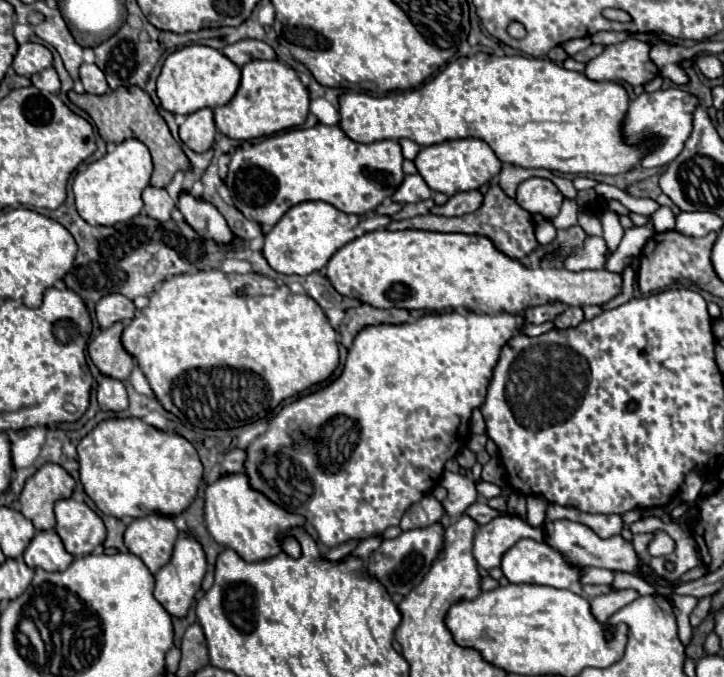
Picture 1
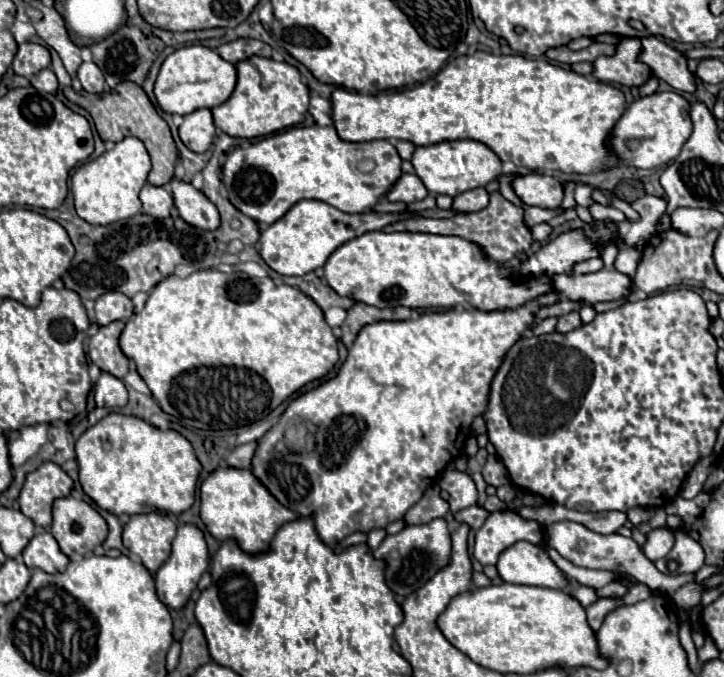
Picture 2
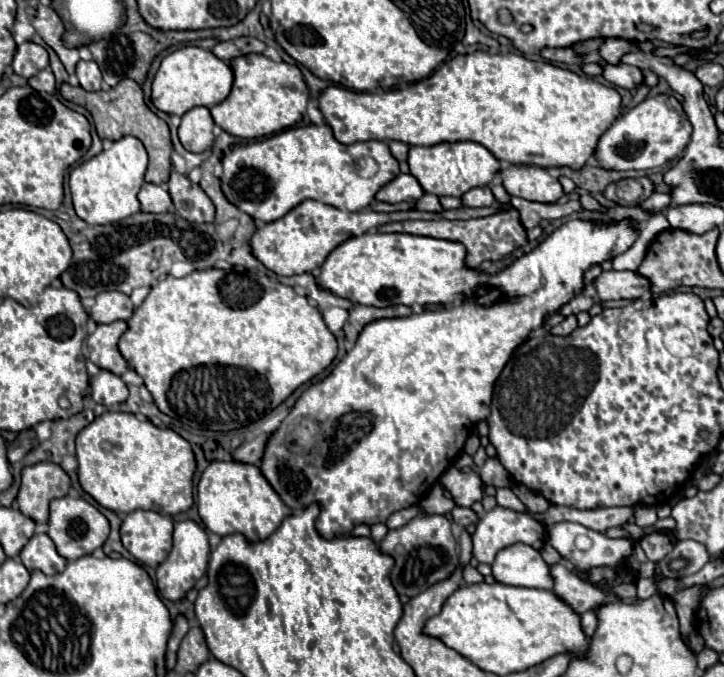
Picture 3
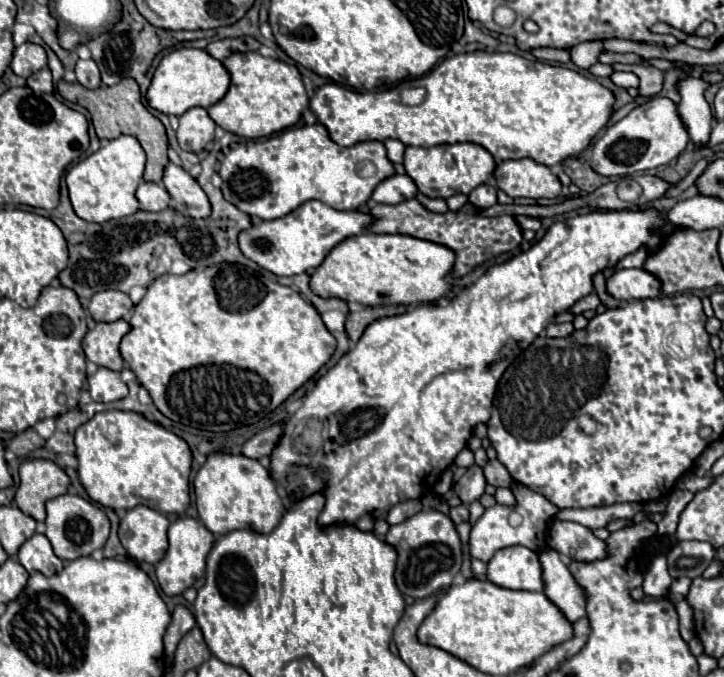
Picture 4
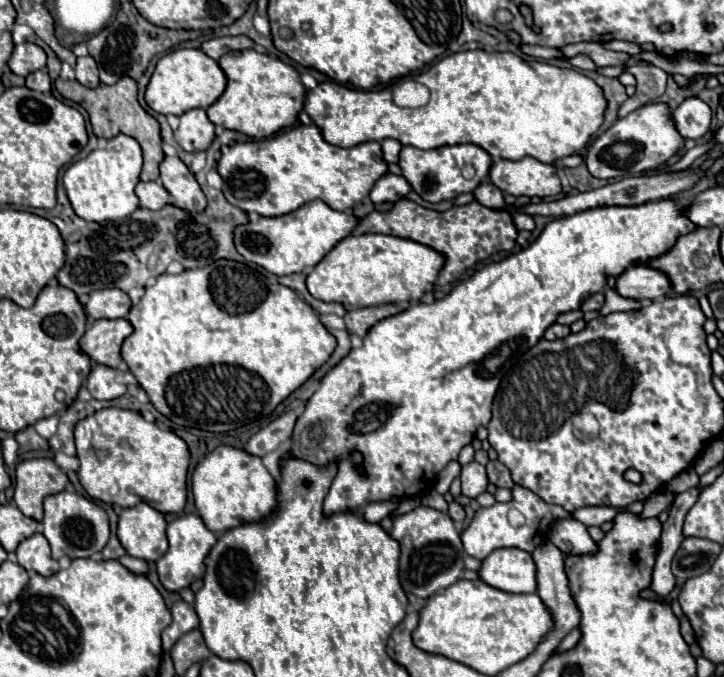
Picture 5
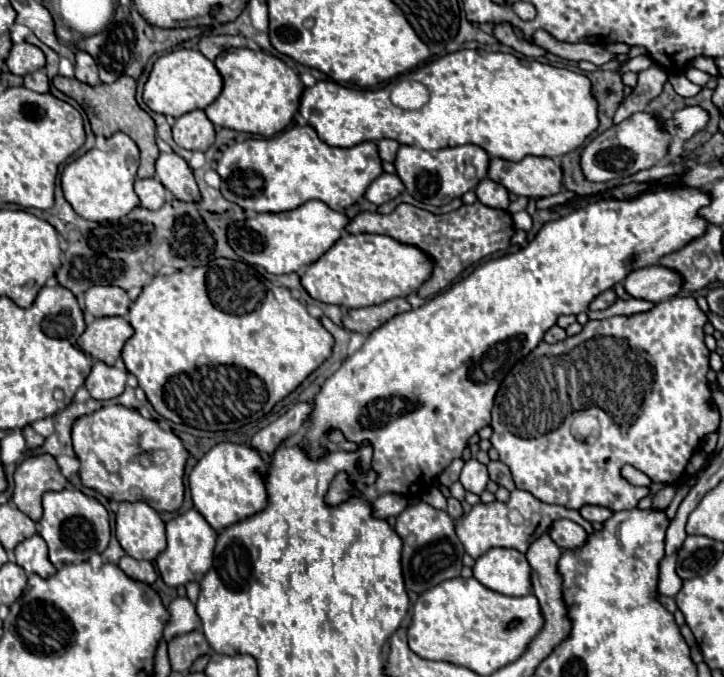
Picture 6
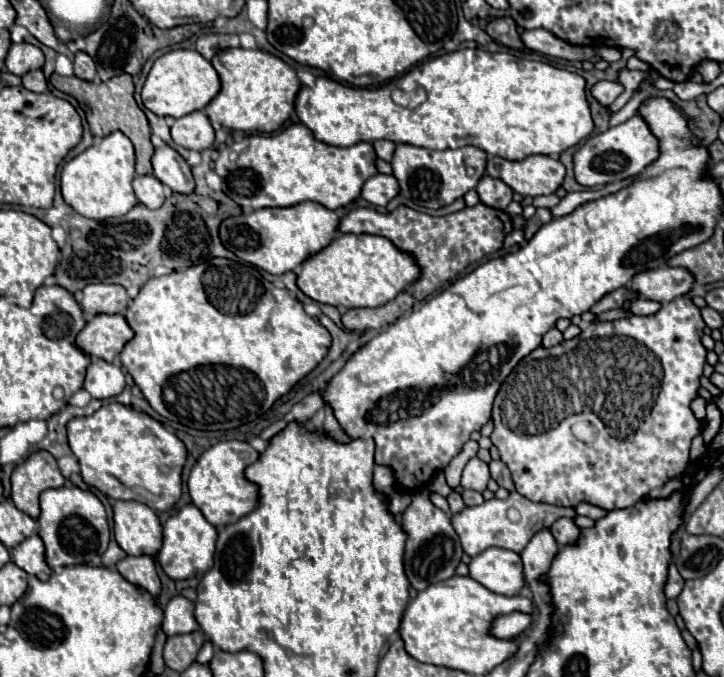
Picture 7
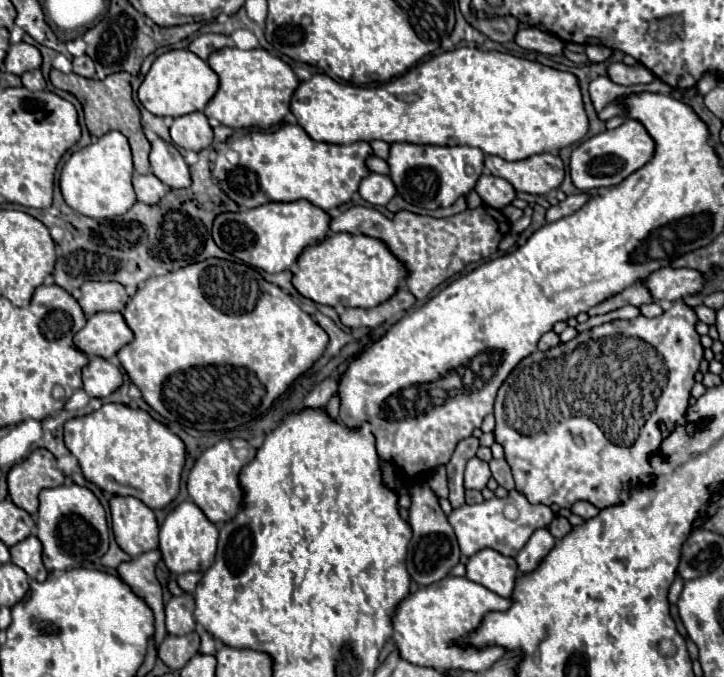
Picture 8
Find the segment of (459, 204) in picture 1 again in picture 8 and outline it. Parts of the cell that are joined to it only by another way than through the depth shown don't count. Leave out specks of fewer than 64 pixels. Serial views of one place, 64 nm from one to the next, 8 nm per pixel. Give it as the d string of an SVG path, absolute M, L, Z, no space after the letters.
M482 174L476 182L476 192L484 200L486 206L492 206L496 210L502 210L504 206L512 204L516 198L516 190L512 184L508 184L504 178L492 176L492 174Z

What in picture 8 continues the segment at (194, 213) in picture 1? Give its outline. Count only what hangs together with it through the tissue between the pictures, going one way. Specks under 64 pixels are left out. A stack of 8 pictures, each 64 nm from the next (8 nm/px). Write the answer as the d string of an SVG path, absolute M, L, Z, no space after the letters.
M160 138L152 142L150 164L152 174L160 178L168 188L188 188L192 184L188 164L180 156L180 152Z

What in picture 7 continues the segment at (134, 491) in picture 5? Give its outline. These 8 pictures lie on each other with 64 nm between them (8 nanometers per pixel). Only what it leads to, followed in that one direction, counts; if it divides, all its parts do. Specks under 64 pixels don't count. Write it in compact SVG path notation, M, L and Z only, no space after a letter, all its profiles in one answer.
M112 402L112 404L104 404L92 416L82 416L82 418L70 420L68 422L68 442L70 442L74 456L80 462L82 480L88 486L98 488L100 492L104 492L106 496L110 496L114 500L136 500L136 502L150 506L156 512L164 512L164 510L172 510L174 504L182 496L182 478L180 476L182 476L182 468L184 468L186 456L188 456L186 446L182 444L180 438L170 434L160 422L156 422L154 418L150 418L146 414L136 412L130 406Z

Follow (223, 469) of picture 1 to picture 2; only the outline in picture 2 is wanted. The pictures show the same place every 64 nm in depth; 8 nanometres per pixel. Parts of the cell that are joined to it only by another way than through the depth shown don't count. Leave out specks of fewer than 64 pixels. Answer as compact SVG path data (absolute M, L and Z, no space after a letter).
M250 442L250 444L242 444L242 446L236 446L228 458L226 458L226 464L230 468L250 468L252 464L252 456L254 456L254 450L256 450L256 442Z

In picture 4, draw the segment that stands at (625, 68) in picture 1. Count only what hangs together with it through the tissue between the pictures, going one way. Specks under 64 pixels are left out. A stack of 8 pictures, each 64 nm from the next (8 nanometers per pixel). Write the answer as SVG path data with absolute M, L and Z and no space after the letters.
M612 72L610 80L620 88L638 88L638 76L634 72Z

